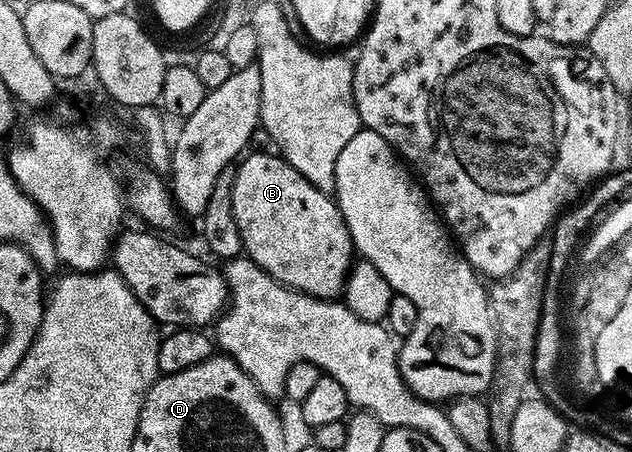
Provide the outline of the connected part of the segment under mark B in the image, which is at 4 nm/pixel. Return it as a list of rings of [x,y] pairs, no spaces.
[[[246,153],[236,163],[233,175],[233,211],[235,224],[239,224],[239,236],[243,236],[244,253],[259,268],[275,279],[312,298],[333,300],[344,291],[346,279],[355,261],[353,238],[341,215],[341,209],[330,195],[308,182],[291,164],[276,153]]]

